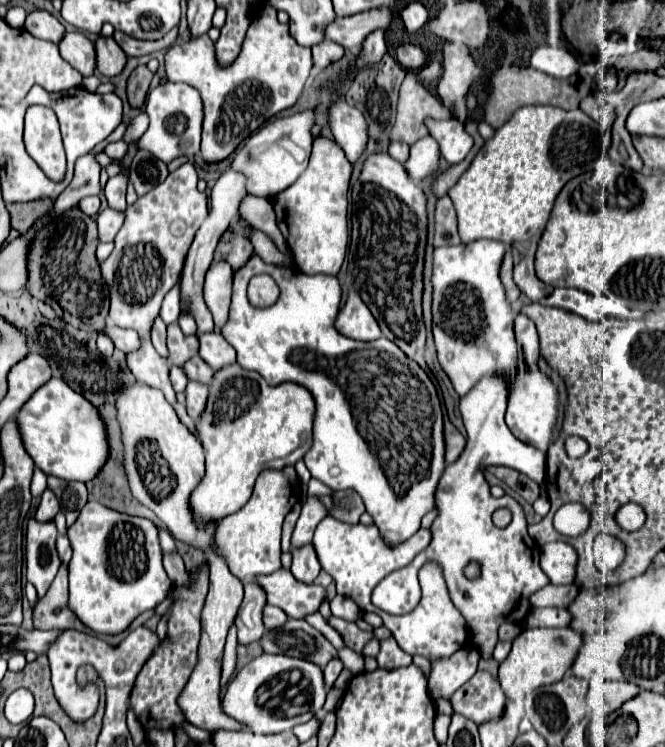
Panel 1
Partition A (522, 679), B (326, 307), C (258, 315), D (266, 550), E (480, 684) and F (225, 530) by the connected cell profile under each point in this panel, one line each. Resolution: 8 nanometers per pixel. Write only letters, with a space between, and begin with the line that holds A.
A
B C
D F
E

